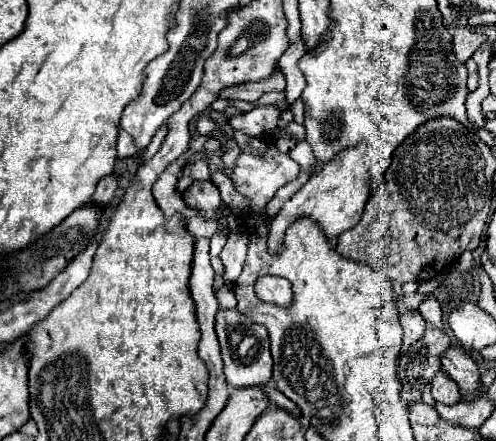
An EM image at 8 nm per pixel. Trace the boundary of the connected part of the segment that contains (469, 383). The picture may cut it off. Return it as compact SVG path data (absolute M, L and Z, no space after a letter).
M450 346L442 354L442 368L448 372L448 376L460 386L460 392L464 398L470 398L480 388L480 370L472 356L458 346Z

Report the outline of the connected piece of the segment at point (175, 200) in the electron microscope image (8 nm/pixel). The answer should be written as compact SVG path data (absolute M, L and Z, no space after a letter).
M198 136L192 138L192 140L190 140L190 148L188 148L180 158L176 158L176 160L160 174L158 182L154 184L154 188L152 188L154 198L156 198L156 202L158 202L158 206L162 208L162 212L164 212L166 218L170 218L174 212L184 214L184 217L187 219L198 215L196 209L186 206L184 200L178 196L176 184L178 184L178 174L180 174L180 170L184 168L184 164L188 162L188 158L194 156L194 154L198 154L202 148L204 148L204 142L200 142Z

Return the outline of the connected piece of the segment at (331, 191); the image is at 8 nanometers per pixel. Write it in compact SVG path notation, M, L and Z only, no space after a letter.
M360 142L352 148L340 150L290 200L284 202L282 210L278 212L278 216L270 224L268 244L270 244L272 252L282 246L282 236L284 236L286 228L290 226L292 220L296 220L300 216L308 216L308 218L316 220L318 226L324 228L324 232L330 240L360 222L360 216L364 212L364 206L366 206L366 202L370 198L370 190L372 190L370 172L364 164L364 150L366 150L366 142Z

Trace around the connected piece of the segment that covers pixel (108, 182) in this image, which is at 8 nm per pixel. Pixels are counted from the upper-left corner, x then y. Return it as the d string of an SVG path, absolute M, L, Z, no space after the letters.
M110 174L110 176L104 176L104 178L98 182L98 186L96 186L96 192L94 192L94 196L90 198L90 202L88 202L88 204L106 206L106 204L112 200L112 196L114 196L114 190L116 190L116 186L118 186L118 182L116 182L116 176L114 176L114 174Z

